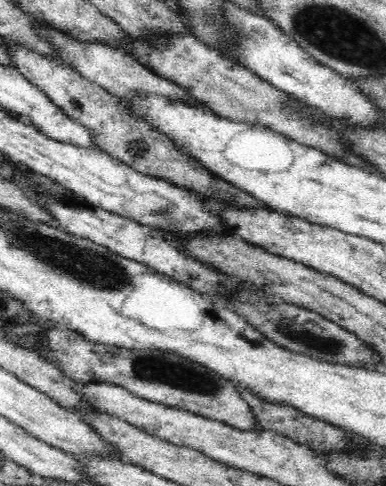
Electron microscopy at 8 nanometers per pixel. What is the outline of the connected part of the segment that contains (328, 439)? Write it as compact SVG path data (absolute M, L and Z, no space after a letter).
M239 388L240 395L249 404L251 412L255 414L257 425L262 430L269 430L285 437L291 438L293 441L299 442L300 444L308 443L310 447L314 449L324 449L324 451L341 451L341 449L347 449L345 443L347 439L352 439L354 443L363 443L363 439L359 434L354 434L351 431L344 430L337 426L333 426L325 421L321 421L315 417L307 416L307 414L287 405L269 403L265 400L261 400L259 396L253 394L251 390L245 388Z

